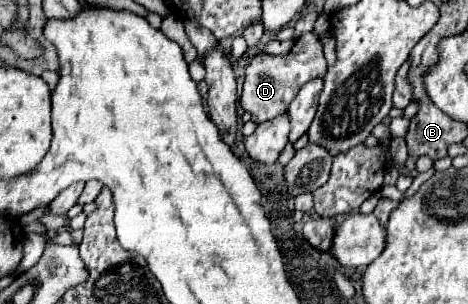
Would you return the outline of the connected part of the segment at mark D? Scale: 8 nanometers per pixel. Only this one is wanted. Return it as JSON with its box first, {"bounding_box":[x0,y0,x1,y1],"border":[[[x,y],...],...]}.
{"bounding_box":[241,32,327,124],"border":[[[307,32],[295,40],[293,48],[285,56],[271,56],[271,54],[257,54],[245,72],[245,84],[241,94],[243,110],[251,112],[253,122],[261,124],[265,120],[273,120],[275,116],[283,114],[291,100],[297,96],[301,86],[313,78],[325,76],[327,62],[323,58],[323,44],[315,32]]]}

